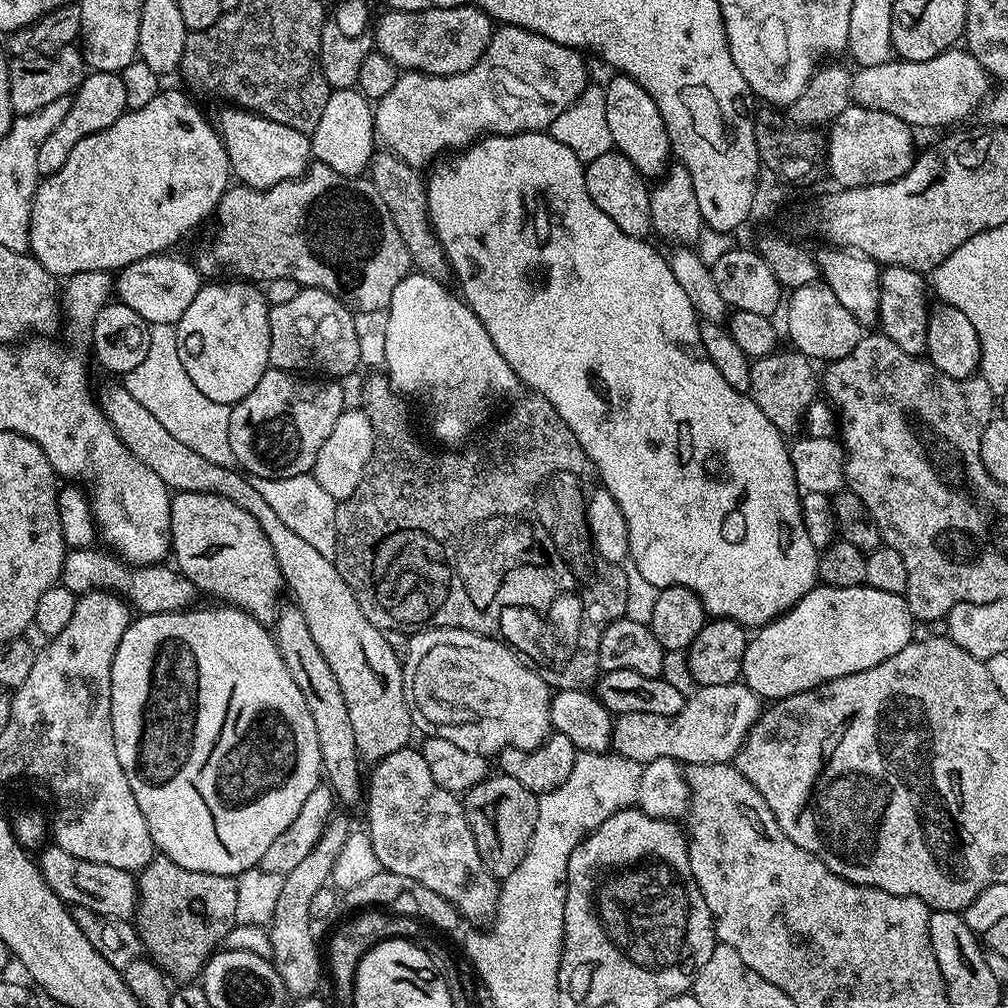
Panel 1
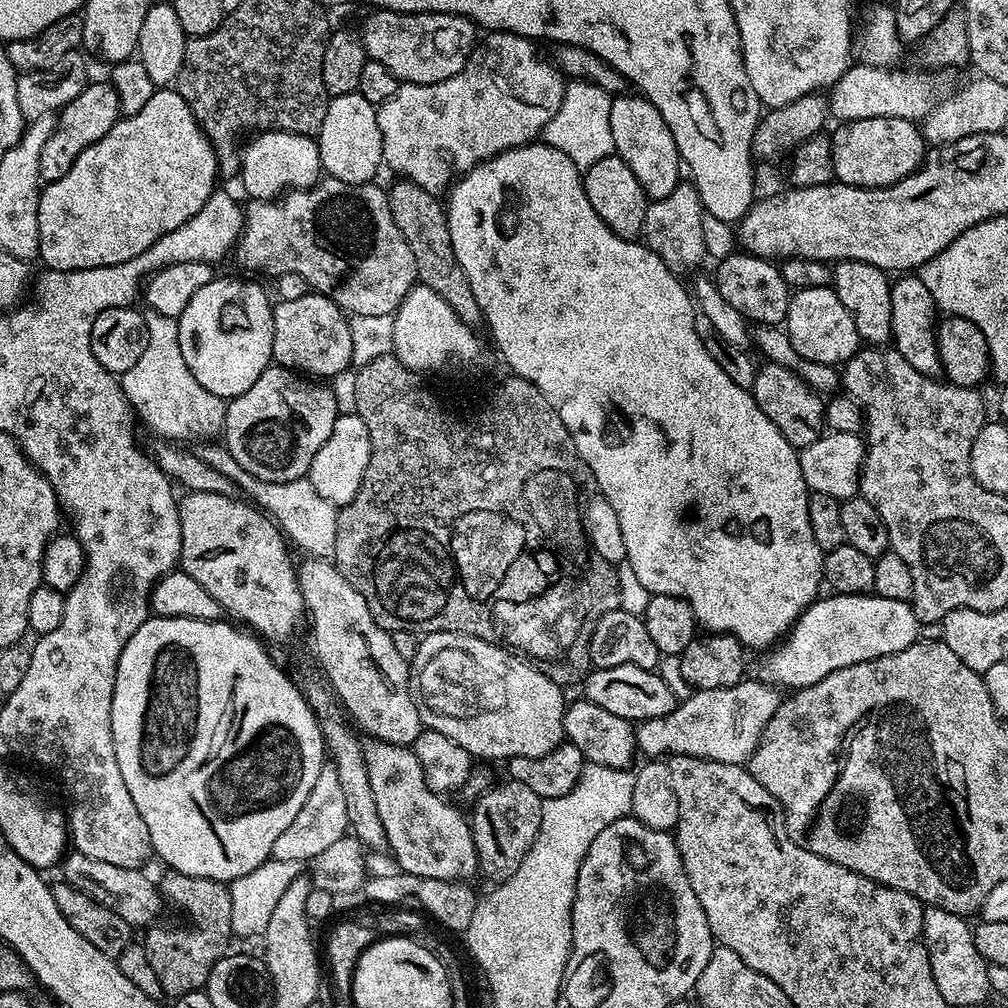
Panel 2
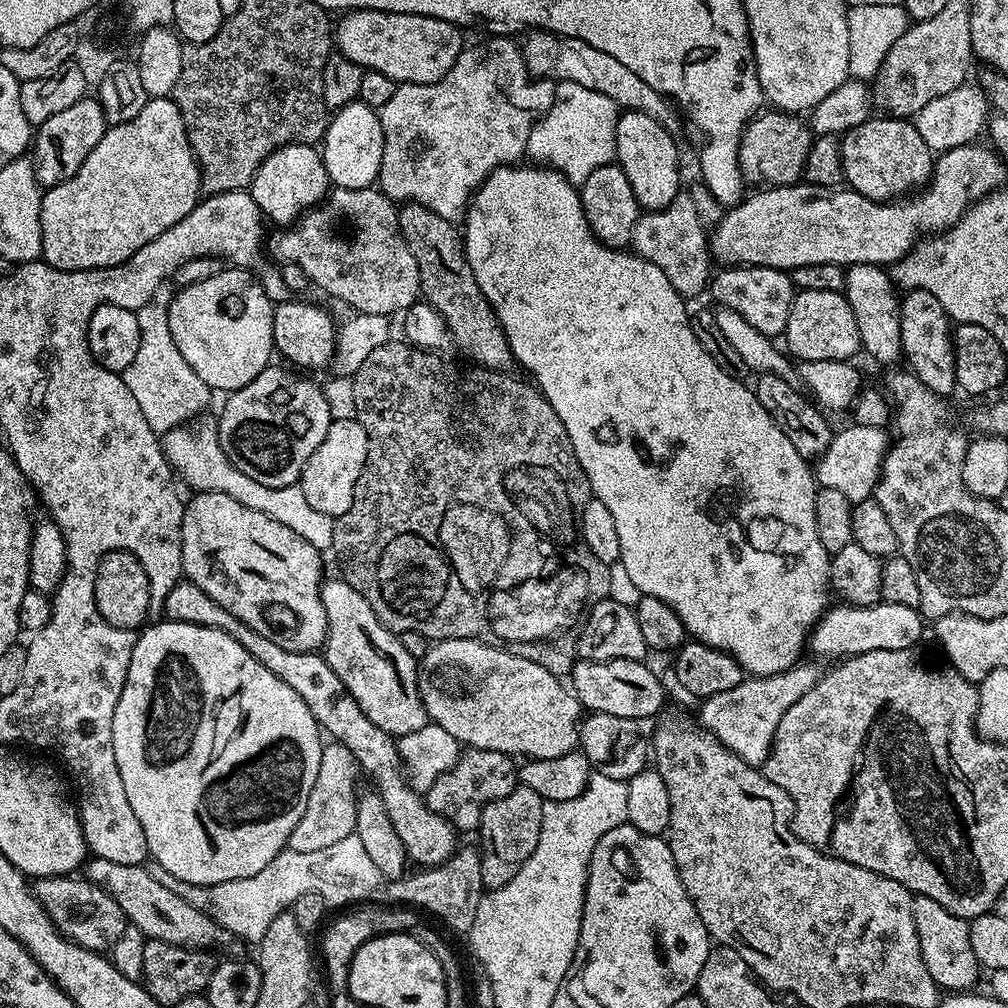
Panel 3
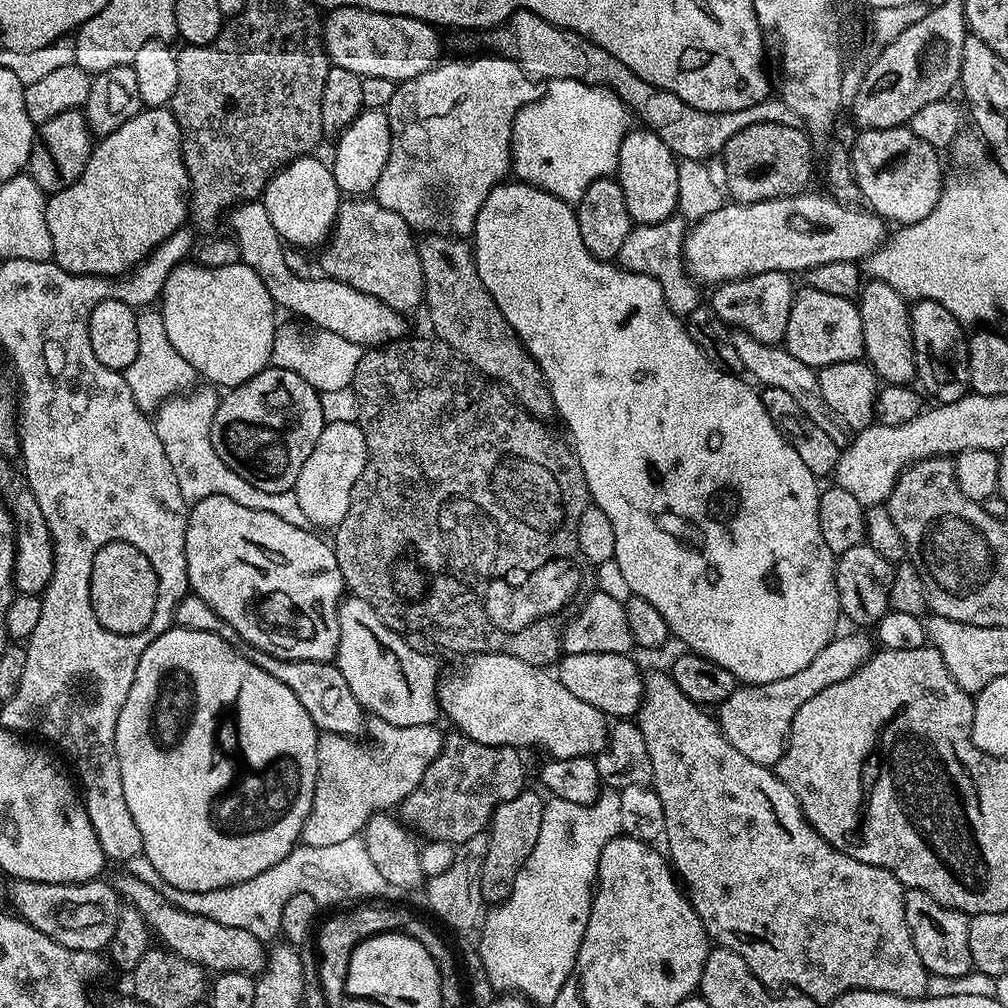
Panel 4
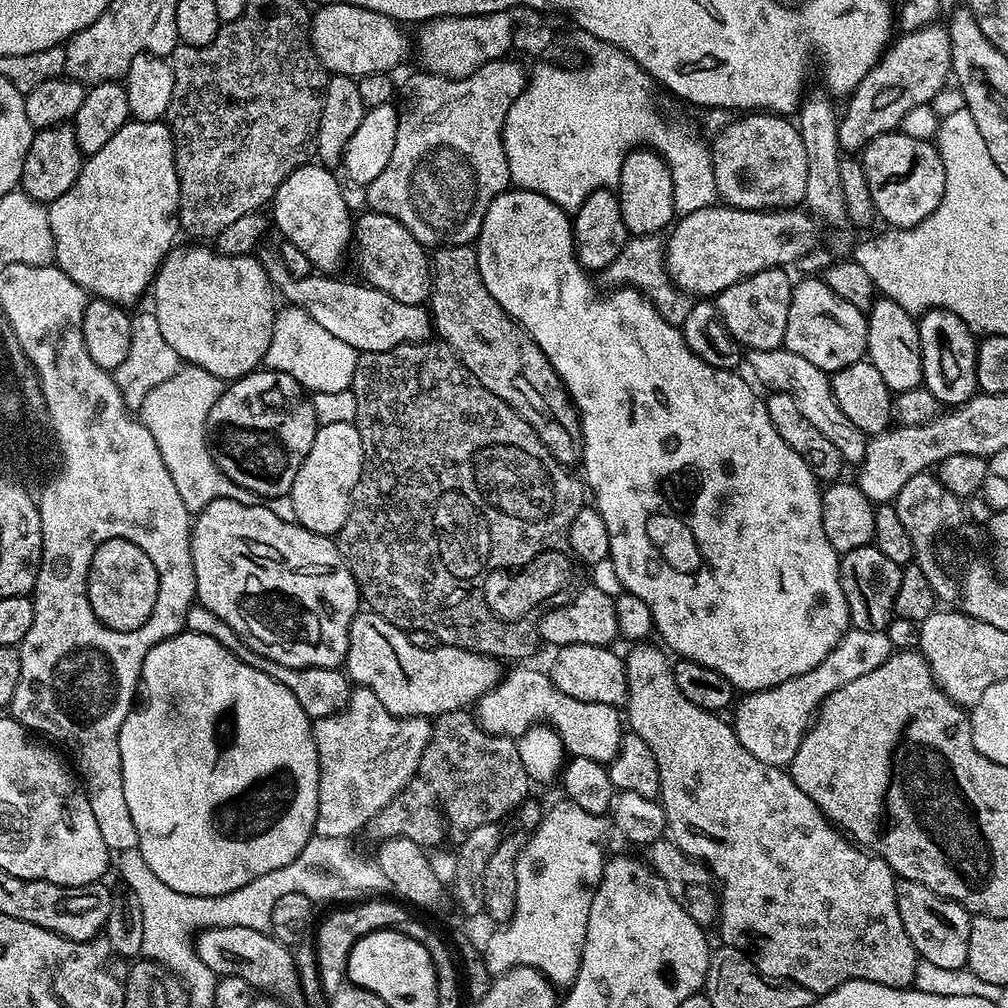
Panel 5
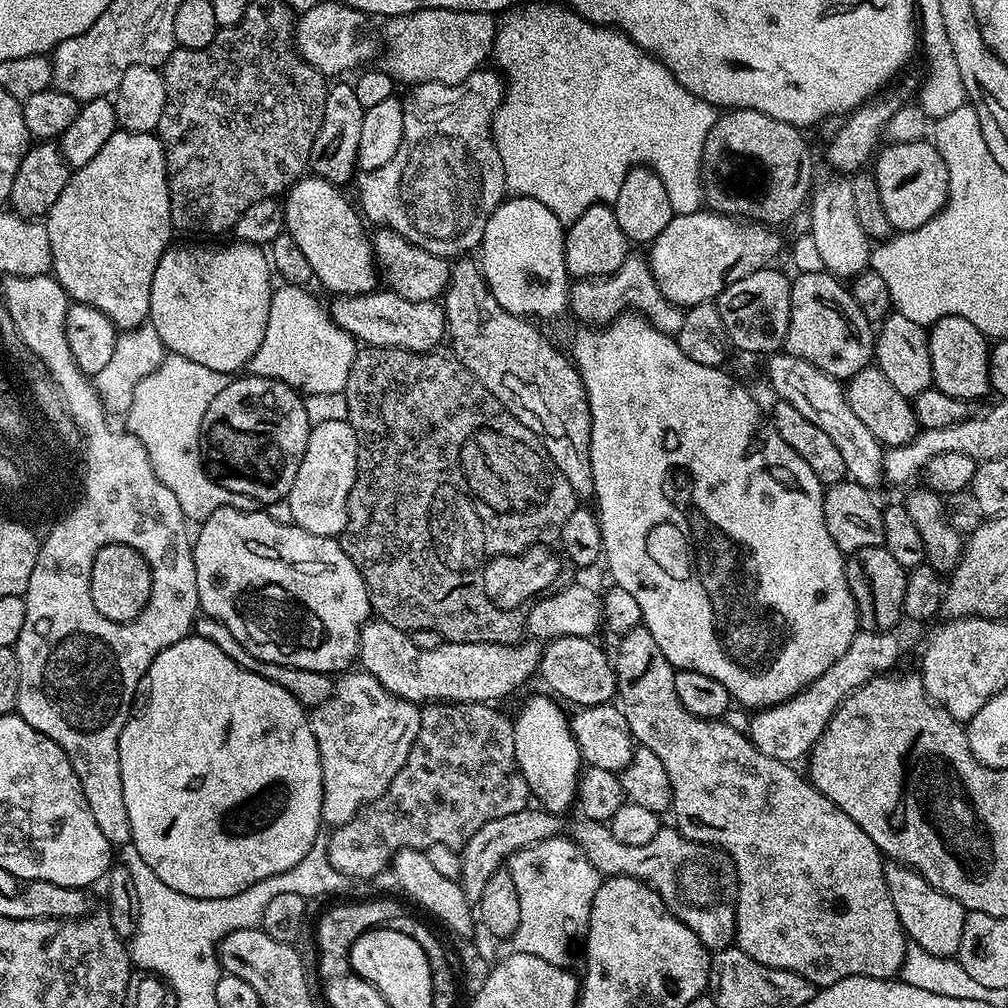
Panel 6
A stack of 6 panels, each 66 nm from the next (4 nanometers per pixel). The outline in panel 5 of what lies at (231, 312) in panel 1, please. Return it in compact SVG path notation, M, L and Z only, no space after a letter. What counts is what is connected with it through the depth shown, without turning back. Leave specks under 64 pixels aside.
M208 246L180 247L173 247L161 262L160 271L156 273L154 281L154 311L158 326L162 329L162 338L166 338L170 346L174 346L185 365L198 366L214 374L219 380L231 382L239 380L248 372L257 371L263 365L264 355L270 346L278 311L277 297L263 263L252 254L224 256Z

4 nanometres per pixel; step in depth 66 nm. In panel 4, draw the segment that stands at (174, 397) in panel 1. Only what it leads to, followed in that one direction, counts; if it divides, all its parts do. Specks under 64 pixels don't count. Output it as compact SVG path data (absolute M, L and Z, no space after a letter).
M141 311L136 321L138 322L138 354L134 357L134 362L130 362L124 377L130 386L130 394L134 394L134 402L137 406L145 414L152 414L164 401L173 399L177 394L187 393L197 383L198 377L190 362L186 362L186 358L182 358L182 354L174 350L170 338L166 338L166 326L159 311Z

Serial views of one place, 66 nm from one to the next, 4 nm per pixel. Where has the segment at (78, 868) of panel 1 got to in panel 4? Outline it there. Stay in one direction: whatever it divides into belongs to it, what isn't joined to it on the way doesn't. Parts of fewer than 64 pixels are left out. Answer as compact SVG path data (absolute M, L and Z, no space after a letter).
M121 874L114 880L114 887L125 905L142 914L149 929L168 951L176 952L182 958L200 964L205 970L211 970L216 974L221 972L259 974L264 971L268 962L268 948L265 941L254 938L250 930L222 926L222 922L214 922L214 918L182 910L177 904L170 903L158 890L154 890L154 886L142 882L142 878Z

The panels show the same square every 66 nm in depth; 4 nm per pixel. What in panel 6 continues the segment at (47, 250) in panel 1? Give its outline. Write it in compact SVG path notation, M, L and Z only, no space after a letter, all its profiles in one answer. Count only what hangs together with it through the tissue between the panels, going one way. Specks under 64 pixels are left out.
M117 130L86 166L69 175L66 190L62 190L58 202L50 206L46 227L52 251L51 275L64 287L69 298L77 304L89 304L102 310L120 330L138 328L145 323L149 319L154 270L158 270L158 262L174 237L168 171L159 135Z

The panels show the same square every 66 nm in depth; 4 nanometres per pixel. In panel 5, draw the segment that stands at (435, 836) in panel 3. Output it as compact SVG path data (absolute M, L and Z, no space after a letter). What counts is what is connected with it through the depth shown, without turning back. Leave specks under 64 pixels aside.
M198 602L193 603L191 610L186 614L184 627L194 634L206 634L206 638L214 638L214 642L226 646L226 650L230 650L230 654L234 654L234 658L242 658L242 662L246 662L246 666L254 666L254 670L262 670L262 674L270 674L270 678L274 678L274 682L286 686L286 690L290 690L290 694L294 694L294 698L298 698L302 710L313 721L333 716L334 713L340 712L348 705L350 681L340 668L282 666L282 662L274 662L270 658L250 650L250 646L246 646L246 642L242 642L242 638L238 638L238 634L234 634L234 630L230 626L226 626L226 622L222 622L222 618L218 618L218 614L210 614L210 610L206 610L206 606L202 606Z

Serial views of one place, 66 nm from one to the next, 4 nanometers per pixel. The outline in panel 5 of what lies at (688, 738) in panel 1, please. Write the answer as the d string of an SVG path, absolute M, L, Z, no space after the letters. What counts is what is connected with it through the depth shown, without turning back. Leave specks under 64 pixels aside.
M852 628L845 632L834 648L822 658L822 662L806 670L806 674L798 674L761 692L741 695L735 701L734 727L738 742L742 742L742 746L746 746L746 750L758 758L758 762L766 762L775 768L791 765L804 733L823 700L834 694L834 690L846 686L846 682L854 682L854 678L862 678L862 674L870 674L870 670L882 666L882 662L886 662L893 651L887 631L871 632Z

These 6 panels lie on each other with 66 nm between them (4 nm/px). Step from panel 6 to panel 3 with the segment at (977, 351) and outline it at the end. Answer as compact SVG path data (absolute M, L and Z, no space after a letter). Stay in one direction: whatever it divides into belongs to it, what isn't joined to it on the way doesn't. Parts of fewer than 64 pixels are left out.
M914 288L905 291L900 301L900 325L902 326L902 356L905 361L908 359L907 367L927 388L934 390L934 394L945 398L951 397L951 392L957 391L954 350L952 349L954 324L948 311L942 306L942 302L938 302L938 298L930 294L930 290Z

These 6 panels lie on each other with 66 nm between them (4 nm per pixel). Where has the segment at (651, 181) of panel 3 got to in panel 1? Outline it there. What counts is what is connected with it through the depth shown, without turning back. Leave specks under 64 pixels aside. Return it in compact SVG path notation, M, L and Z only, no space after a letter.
M616 74L613 77L604 88L604 113L606 126L610 126L610 138L615 151L630 158L630 162L634 162L641 176L659 178L668 171L672 156L668 127L664 125L664 119L654 98L650 98L645 88L638 86L638 82L634 82L629 76Z

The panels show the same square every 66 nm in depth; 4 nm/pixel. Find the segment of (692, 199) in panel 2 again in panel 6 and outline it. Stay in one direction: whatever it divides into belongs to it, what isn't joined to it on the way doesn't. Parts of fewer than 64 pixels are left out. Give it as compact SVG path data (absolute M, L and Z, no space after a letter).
M644 254L641 256L628 255L626 262L622 262L622 266L618 266L618 270L614 270L612 276L601 276L594 280L576 280L569 289L568 304L571 315L576 315L580 322L588 326L603 326L615 319L623 310L633 310L645 316L659 332L669 334L682 330L682 318L685 314L685 309L681 308L679 304L672 304L665 298L658 282L652 276L652 267L648 264L648 257Z

